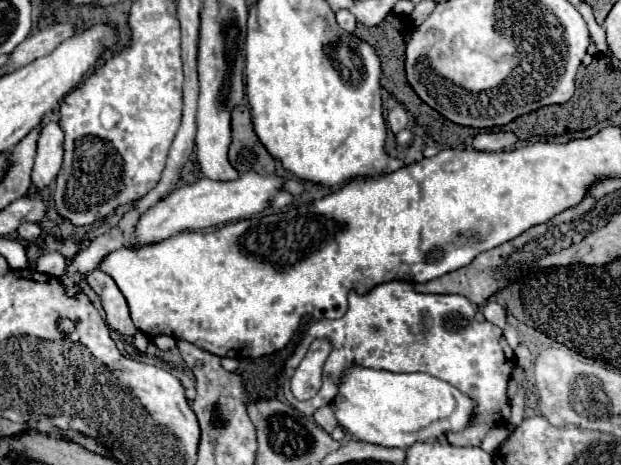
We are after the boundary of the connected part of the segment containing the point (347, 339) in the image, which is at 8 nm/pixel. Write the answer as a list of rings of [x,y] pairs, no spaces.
[[[390,281],[390,283],[376,285],[366,295],[358,295],[358,293],[352,291],[348,295],[348,303],[350,305],[348,305],[348,311],[346,311],[344,317],[324,319],[324,321],[312,323],[312,327],[304,333],[302,341],[294,349],[292,357],[284,363],[284,373],[286,373],[286,377],[290,377],[292,371],[296,369],[296,365],[300,363],[300,359],[306,355],[312,341],[328,339],[332,343],[332,351],[330,351],[330,355],[324,363],[322,389],[318,391],[318,395],[314,395],[308,401],[296,401],[296,397],[290,393],[290,389],[284,391],[286,399],[298,411],[302,411],[304,415],[312,415],[318,407],[330,405],[332,399],[336,397],[336,387],[340,387],[340,375],[344,375],[344,371],[348,371],[348,367],[360,365],[360,367],[384,369],[384,371],[392,371],[392,373],[422,371],[422,373],[438,377],[438,379],[454,385],[462,393],[474,397],[476,403],[478,403],[478,415],[474,417],[470,427],[464,429],[462,433],[448,433],[448,439],[450,439],[452,445],[480,445],[486,431],[490,431],[496,425],[504,425],[508,421],[510,403],[508,403],[508,397],[506,397],[506,383],[508,383],[510,373],[514,369],[512,349],[506,345],[502,329],[498,325],[488,323],[488,321],[486,323],[476,321],[476,309],[478,307],[474,303],[470,303],[462,295],[424,295],[424,293],[416,293],[412,289],[412,285],[404,283],[404,281]]]

